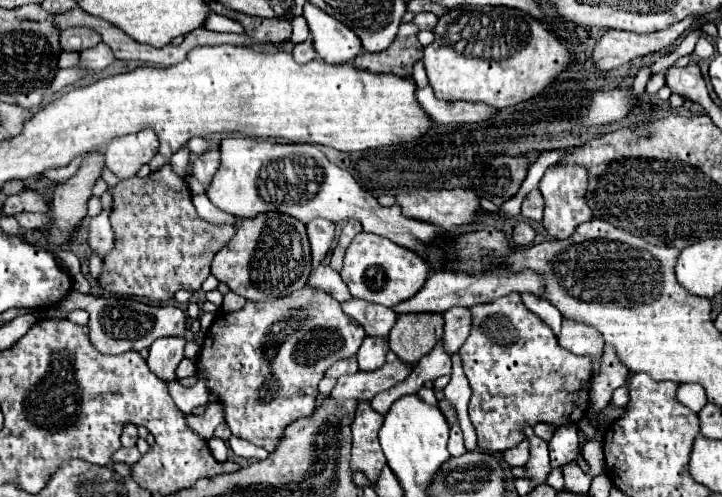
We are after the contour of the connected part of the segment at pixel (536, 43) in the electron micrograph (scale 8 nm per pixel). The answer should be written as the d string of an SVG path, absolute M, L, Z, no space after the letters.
M464 4L464 6L458 6L458 8L452 8L448 14L442 14L442 16L438 16L438 24L434 26L434 42L432 44L428 44L426 48L424 48L424 68L426 68L426 74L428 74L428 80L430 80L430 86L434 88L434 94L436 94L436 98L440 98L440 100L464 100L464 102L484 102L484 104L488 104L488 106L492 106L492 108L506 108L506 106L514 106L514 104L518 104L518 102L522 102L522 100L528 100L528 98L532 98L532 96L536 96L536 94L540 94L566 66L568 66L568 62L572 60L572 56L568 54L568 50L558 42L558 38L552 34L552 32L548 32L542 24L540 24L540 20L536 20L536 18L532 18L528 12L522 12L522 10L516 10L516 8L506 8L506 6L478 6L478 8L472 8L472 6L468 6L468 4Z

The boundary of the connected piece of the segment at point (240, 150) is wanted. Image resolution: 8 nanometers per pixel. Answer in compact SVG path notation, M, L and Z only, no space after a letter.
M224 138L222 142L222 164L208 188L206 196L210 202L238 218L254 218L264 212L282 212L294 216L300 222L312 218L326 218L330 222L342 222L356 218L362 222L366 232L384 236L404 248L424 254L424 244L444 234L434 224L404 218L400 208L382 208L376 198L362 190L352 174L332 164L316 144L280 144L256 138Z

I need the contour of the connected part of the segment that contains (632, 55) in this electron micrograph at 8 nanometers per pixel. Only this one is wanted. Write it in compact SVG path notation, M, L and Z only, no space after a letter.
M688 16L664 32L652 32L652 34L632 34L632 32L618 32L618 30L606 30L602 38L596 42L592 52L592 64L600 72L610 72L618 66L624 66L636 58L644 58L652 52L666 50L674 46L680 36L694 26L700 20L700 16Z

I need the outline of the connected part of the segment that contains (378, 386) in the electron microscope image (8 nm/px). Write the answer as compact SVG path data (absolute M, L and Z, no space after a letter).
M396 360L394 364L384 364L382 368L374 372L356 372L350 376L342 376L332 392L328 394L334 400L346 400L354 398L358 402L366 400L370 402L376 394L392 388L400 380L404 380L412 372L412 366L406 362Z

